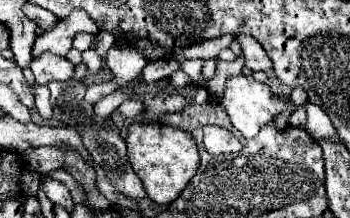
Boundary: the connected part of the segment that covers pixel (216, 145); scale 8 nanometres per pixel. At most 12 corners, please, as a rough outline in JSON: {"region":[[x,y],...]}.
{"region":[[204,126],[210,154],[236,154],[242,146],[232,132]]}

